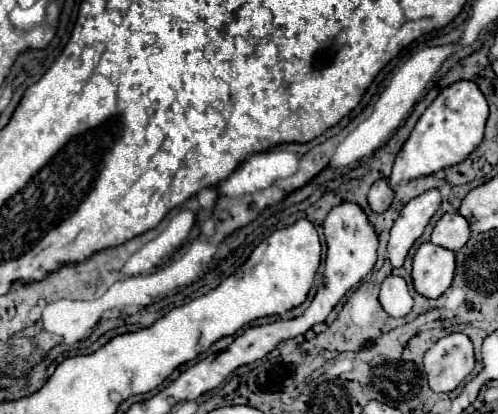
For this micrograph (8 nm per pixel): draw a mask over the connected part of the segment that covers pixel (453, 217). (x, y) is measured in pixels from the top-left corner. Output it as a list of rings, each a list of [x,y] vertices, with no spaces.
[[[445,214],[433,228],[431,234],[431,242],[437,246],[443,246],[447,250],[457,252],[459,248],[463,248],[469,240],[469,224],[467,220],[463,220],[463,216],[455,214]]]

